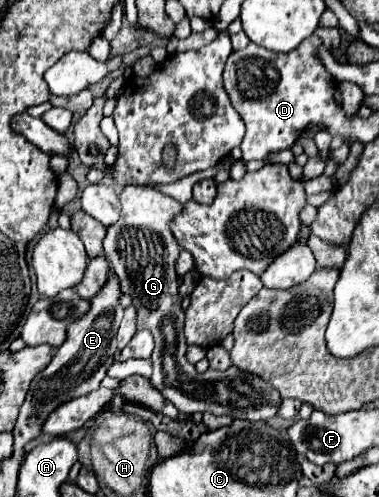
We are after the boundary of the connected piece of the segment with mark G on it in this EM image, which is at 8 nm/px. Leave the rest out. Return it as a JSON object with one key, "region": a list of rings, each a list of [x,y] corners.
{"region":[[[127,185],[121,195],[121,217],[117,223],[107,227],[107,235],[103,239],[103,255],[113,265],[113,271],[121,279],[121,291],[133,299],[133,305],[137,309],[137,329],[149,329],[155,337],[155,349],[151,355],[153,361],[153,387],[165,397],[165,401],[173,403],[181,413],[213,413],[213,415],[231,415],[237,419],[247,421],[267,421],[269,417],[277,415],[277,405],[281,403],[279,393],[265,383],[261,377],[241,371],[235,365],[227,371],[215,371],[215,375],[201,375],[197,373],[195,365],[189,365],[185,359],[185,335],[183,335],[183,321],[185,311],[181,307],[181,295],[179,295],[179,283],[175,275],[175,261],[179,257],[181,247],[177,245],[173,233],[169,231],[169,221],[181,211],[181,203],[175,201],[169,195],[159,193],[153,187],[135,187]]]}

